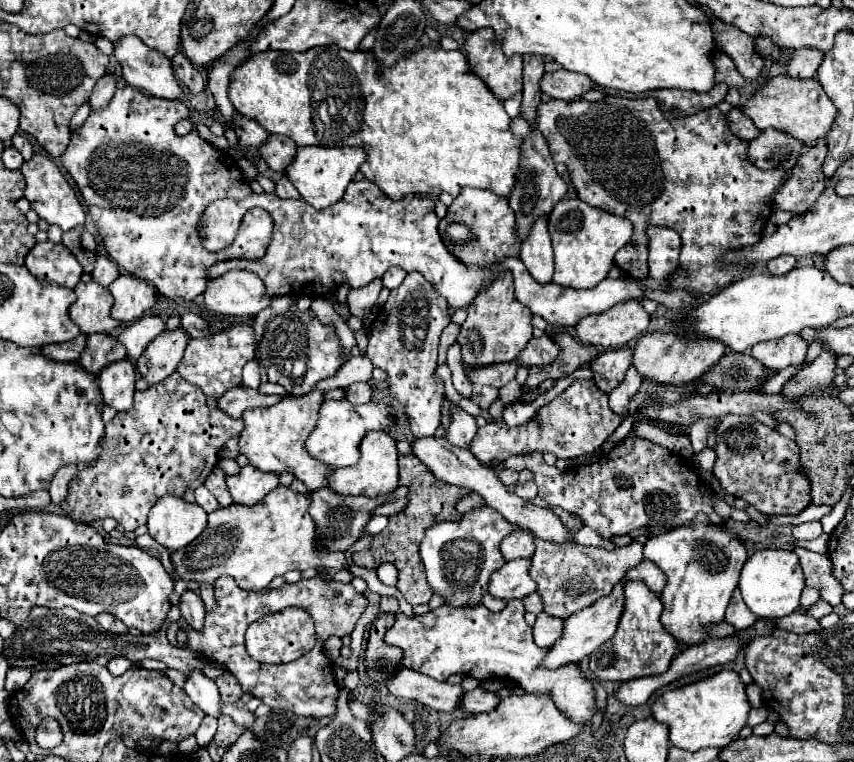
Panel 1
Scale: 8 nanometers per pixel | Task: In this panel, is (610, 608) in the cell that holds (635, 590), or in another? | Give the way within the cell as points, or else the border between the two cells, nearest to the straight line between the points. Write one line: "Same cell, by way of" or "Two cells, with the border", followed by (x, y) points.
Two cells, with the border (586, 660), (597, 647), (606, 643), (615, 635), (624, 611), (624, 586), (627, 580)

